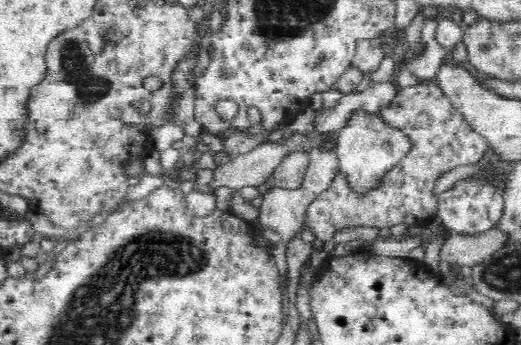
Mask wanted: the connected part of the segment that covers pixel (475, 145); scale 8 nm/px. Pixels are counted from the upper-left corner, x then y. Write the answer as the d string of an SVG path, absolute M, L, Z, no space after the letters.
M422 81L412 88L399 88L396 99L392 101L392 105L379 114L386 122L390 122L392 126L396 126L399 130L404 130L410 138L413 139L413 149L410 154L400 160L392 171L388 171L382 179L382 185L370 193L353 193L349 190L348 184L345 182L343 175L338 173L334 177L332 185L312 200L305 209L305 227L311 229L317 239L326 243L332 241L333 235L348 227L350 224L354 226L364 225L366 227L392 227L398 223L406 223L406 225L424 225L427 219L436 213L437 198L432 192L434 185L439 177L446 172L458 167L458 165L470 165L484 159L484 155L490 149L490 145L481 135L478 135L466 123L466 120L455 109L452 103L448 103L448 99L444 97L439 86L433 81Z

